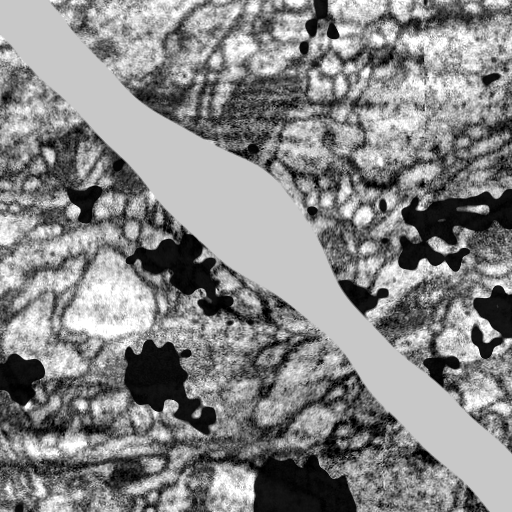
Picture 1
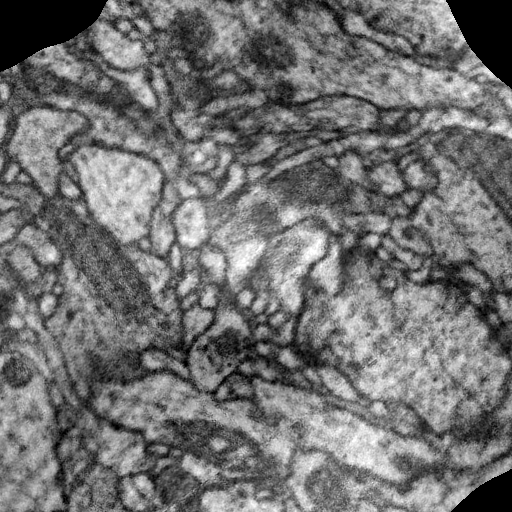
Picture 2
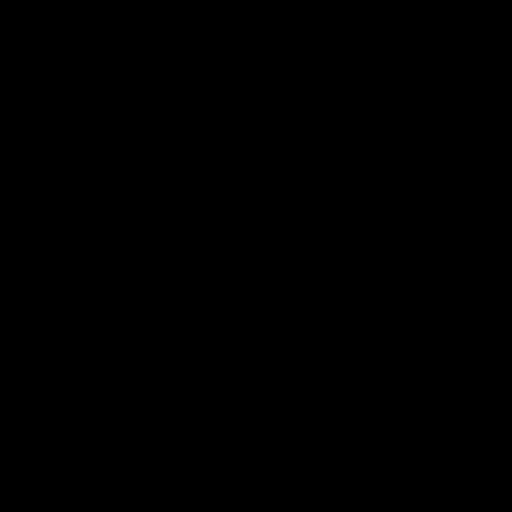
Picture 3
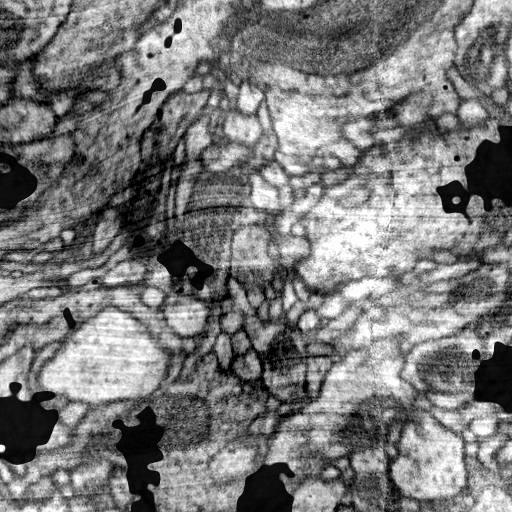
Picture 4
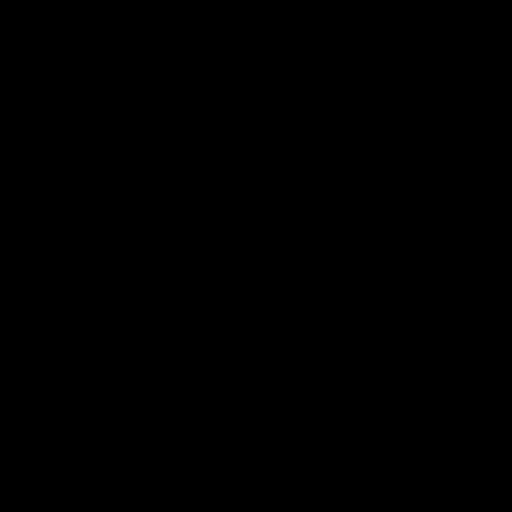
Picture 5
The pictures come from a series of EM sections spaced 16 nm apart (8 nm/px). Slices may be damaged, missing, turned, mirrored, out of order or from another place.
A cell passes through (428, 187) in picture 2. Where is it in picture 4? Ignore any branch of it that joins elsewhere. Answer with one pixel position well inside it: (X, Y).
(248, 94)

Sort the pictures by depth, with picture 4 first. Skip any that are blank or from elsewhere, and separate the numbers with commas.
4, 1, 2

